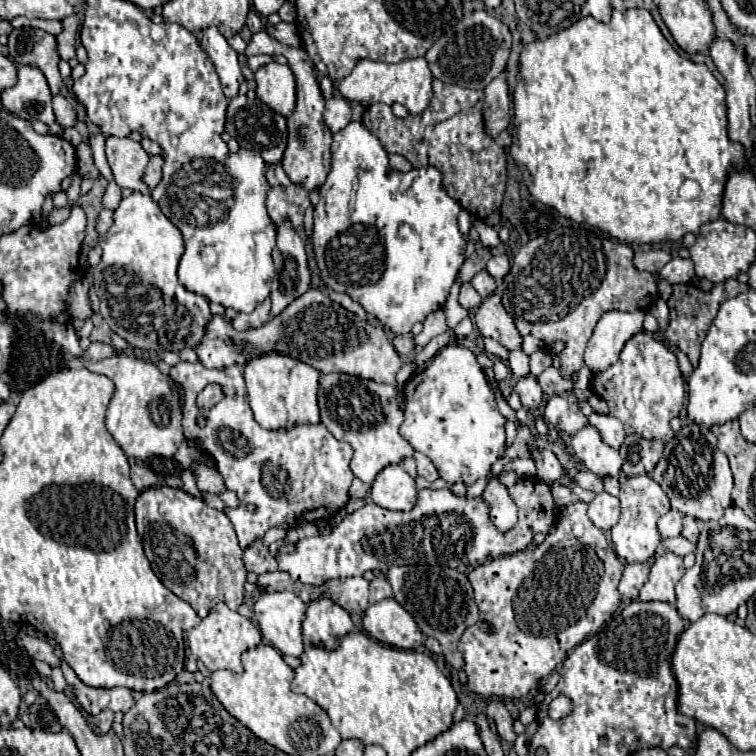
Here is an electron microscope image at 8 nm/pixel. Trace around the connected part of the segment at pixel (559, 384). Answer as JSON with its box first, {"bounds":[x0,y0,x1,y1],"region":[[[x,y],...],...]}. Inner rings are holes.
{"bounds":[537,366,574,396],"region":[[[553,366],[545,369],[537,379],[542,390],[548,396],[560,395],[565,391],[570,391],[574,386],[574,382],[572,380],[564,379],[560,375],[559,371]]]}

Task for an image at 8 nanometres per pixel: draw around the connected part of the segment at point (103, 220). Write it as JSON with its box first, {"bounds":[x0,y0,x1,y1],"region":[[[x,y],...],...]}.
{"bounds":[96,208,112,238],"region":[[[102,208],[102,212],[98,214],[98,222],[96,222],[96,232],[100,238],[106,236],[106,230],[110,228],[110,224],[112,224],[112,210]]]}

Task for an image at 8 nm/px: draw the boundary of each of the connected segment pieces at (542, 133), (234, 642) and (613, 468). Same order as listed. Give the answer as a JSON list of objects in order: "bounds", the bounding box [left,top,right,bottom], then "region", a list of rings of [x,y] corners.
[{"bounds":[512,8,744,244],"region":[[[644,8],[632,10],[612,10],[610,22],[598,22],[592,16],[580,18],[570,28],[560,30],[546,40],[534,40],[520,52],[520,72],[514,90],[514,150],[512,158],[520,170],[528,170],[532,182],[528,184],[528,192],[542,204],[554,208],[560,216],[584,222],[590,226],[608,232],[612,238],[622,238],[626,244],[656,244],[666,240],[680,240],[686,232],[698,234],[704,222],[710,222],[720,216],[722,208],[722,192],[726,184],[728,170],[732,166],[744,164],[742,144],[728,140],[726,130],[726,104],[724,104],[724,88],[712,76],[712,72],[704,64],[694,64],[684,60],[672,44],[662,36],[658,24],[654,22],[652,14]]]},{"bounds":[188,602,262,672],"region":[[[224,602],[216,604],[210,614],[196,626],[188,632],[188,646],[192,650],[192,654],[204,662],[204,666],[210,670],[210,672],[216,672],[216,670],[230,670],[230,672],[242,672],[242,652],[246,652],[248,648],[254,648],[262,642],[262,636],[260,636],[260,630],[256,624],[252,624],[248,618],[240,616],[238,612],[230,610]]]},{"bounds":[572,426,622,476],"region":[[[584,426],[572,436],[576,458],[598,476],[618,476],[622,470],[620,452],[604,444],[596,426]]]}]

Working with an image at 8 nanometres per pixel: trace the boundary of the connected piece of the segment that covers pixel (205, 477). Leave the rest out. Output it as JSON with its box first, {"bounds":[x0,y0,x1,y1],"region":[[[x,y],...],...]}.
{"bounds":[192,462,226,494],"region":[[[196,462],[196,464],[192,466],[192,470],[194,470],[196,476],[198,476],[198,488],[200,488],[200,490],[208,490],[208,492],[216,492],[216,494],[226,492],[226,484],[224,484],[224,480],[222,480],[222,476],[218,474],[216,468],[206,466],[206,464],[202,464],[202,462]]]}

